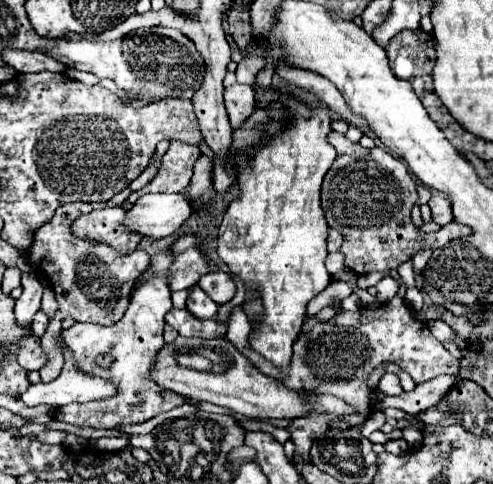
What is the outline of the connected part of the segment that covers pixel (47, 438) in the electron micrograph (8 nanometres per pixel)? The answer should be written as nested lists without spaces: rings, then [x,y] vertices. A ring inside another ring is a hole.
[[[42,431],[36,435],[38,441],[48,443],[48,445],[60,445],[64,441],[64,437],[66,437],[66,433],[62,433],[62,431]]]

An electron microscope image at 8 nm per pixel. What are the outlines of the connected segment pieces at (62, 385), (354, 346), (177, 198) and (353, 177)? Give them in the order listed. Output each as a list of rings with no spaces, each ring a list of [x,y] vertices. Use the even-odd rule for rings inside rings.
[[[62,345],[64,349],[64,369],[60,373],[60,377],[52,383],[38,383],[38,385],[30,385],[22,395],[20,399],[24,401],[26,407],[34,407],[34,405],[50,405],[50,407],[62,407],[62,405],[68,405],[72,401],[92,401],[92,399],[104,399],[104,397],[110,397],[114,395],[114,387],[112,383],[108,383],[106,379],[100,379],[100,377],[90,377],[90,375],[84,375],[80,371],[76,371],[74,367],[74,361],[70,357],[70,353],[66,351],[66,347]]]
[[[394,297],[392,301],[376,309],[360,307],[358,311],[340,311],[330,321],[310,317],[304,323],[300,337],[294,341],[294,355],[288,379],[284,379],[286,387],[296,393],[300,393],[302,389],[304,393],[340,397],[350,407],[354,407],[356,413],[308,413],[304,417],[292,419],[288,425],[288,433],[290,441],[296,445],[296,455],[302,459],[302,463],[310,463],[310,445],[314,439],[326,433],[330,423],[344,421],[352,427],[364,425],[364,421],[372,413],[372,389],[366,387],[366,379],[382,363],[400,365],[402,371],[410,373],[414,383],[422,383],[438,375],[456,375],[460,371],[460,361],[438,339],[432,337],[426,323],[414,319],[412,311],[400,297]]]
[[[186,193],[142,195],[128,211],[126,225],[134,233],[154,239],[172,235],[192,215],[192,201]]]
[[[330,131],[328,141],[332,143],[332,147],[336,149],[336,161],[330,167],[330,171],[324,177],[322,183],[322,209],[326,213],[326,221],[332,229],[344,233],[344,243],[340,247],[340,251],[346,257],[346,267],[358,275],[362,273],[388,273],[388,271],[398,271],[398,267],[406,261],[410,261],[418,251],[422,249],[438,249],[444,247],[448,241],[464,237],[470,233],[470,229],[466,225],[444,225],[438,231],[432,233],[422,233],[420,227],[416,227],[410,219],[410,209],[414,207],[418,193],[416,193],[416,181],[410,175],[406,163],[402,157],[396,157],[392,153],[388,153],[382,147],[374,147],[374,149],[364,149],[360,143],[352,143],[346,139],[346,135],[338,133],[338,131]]]

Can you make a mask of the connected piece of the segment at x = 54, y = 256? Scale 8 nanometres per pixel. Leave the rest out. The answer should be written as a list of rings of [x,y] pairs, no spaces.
[[[124,189],[114,195],[114,199],[106,202],[66,203],[54,213],[52,221],[48,221],[42,229],[34,233],[26,259],[36,273],[46,273],[50,287],[54,287],[60,305],[60,315],[54,319],[54,323],[68,315],[76,321],[90,321],[98,325],[112,325],[122,319],[130,301],[132,285],[138,275],[142,275],[142,271],[148,267],[150,255],[142,249],[136,249],[128,255],[118,255],[118,251],[114,251],[114,247],[106,247],[106,243],[86,243],[86,239],[78,239],[74,233],[70,233],[70,225],[76,217],[80,217],[80,213],[122,206],[128,195],[130,189]]]

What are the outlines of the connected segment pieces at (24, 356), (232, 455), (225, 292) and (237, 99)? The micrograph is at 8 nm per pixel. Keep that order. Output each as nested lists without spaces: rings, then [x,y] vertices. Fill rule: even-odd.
[[[38,337],[20,339],[16,343],[16,347],[18,347],[18,363],[26,371],[38,371],[46,363],[46,357],[44,357],[44,353],[40,349],[40,339]]]
[[[242,445],[230,452],[227,456],[227,459],[230,462],[250,461],[254,460],[255,456],[256,450],[254,448],[247,445]]]
[[[226,271],[202,275],[202,279],[198,281],[198,285],[200,285],[200,289],[202,289],[204,293],[208,293],[210,299],[216,301],[218,305],[228,303],[228,301],[234,297],[234,291],[236,291],[236,285],[234,285],[234,281],[230,279],[230,275],[228,275]]]
[[[234,83],[234,85],[224,89],[224,103],[226,103],[226,111],[228,111],[228,117],[230,117],[230,123],[236,129],[250,115],[250,111],[254,111],[256,87],[254,85]]]

